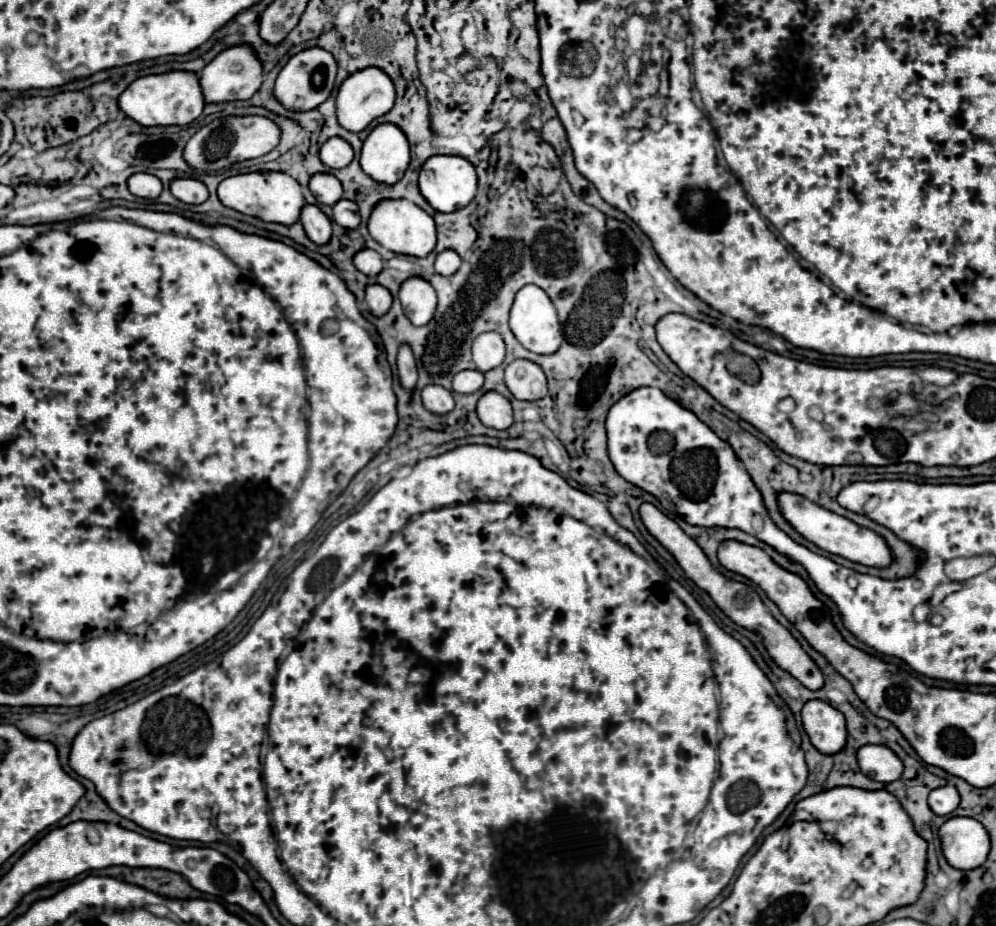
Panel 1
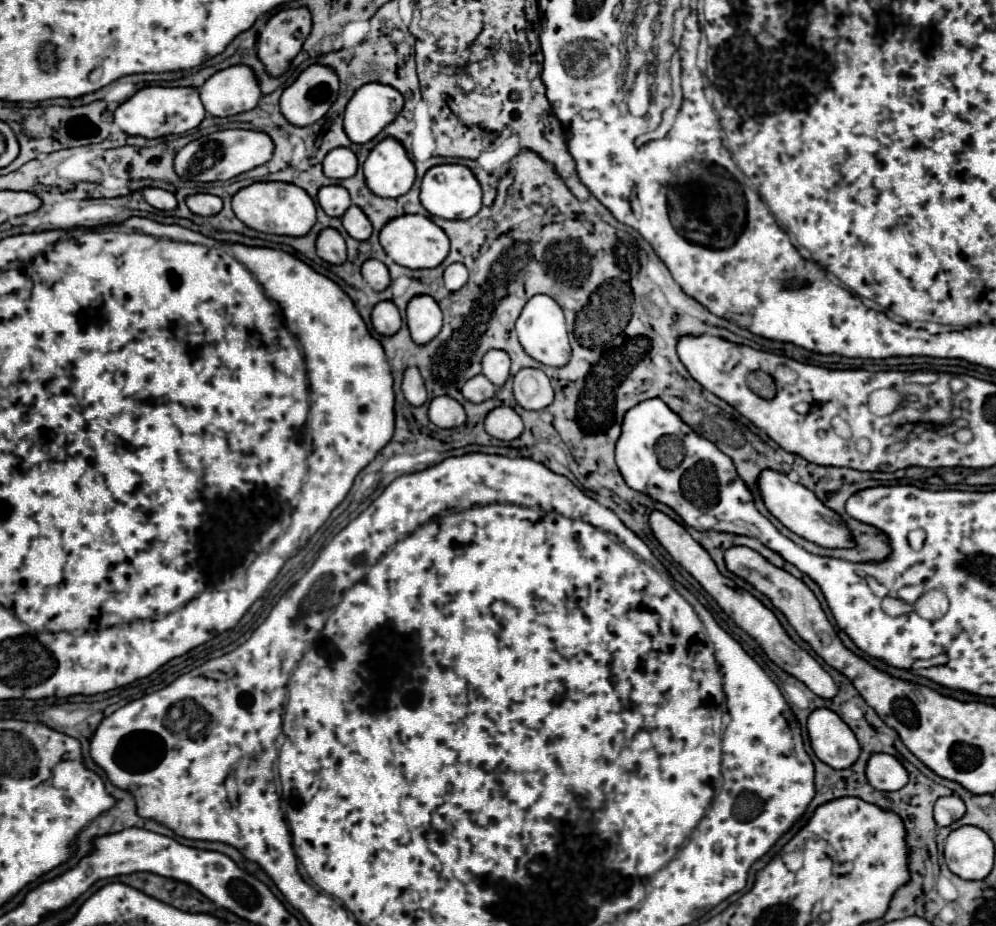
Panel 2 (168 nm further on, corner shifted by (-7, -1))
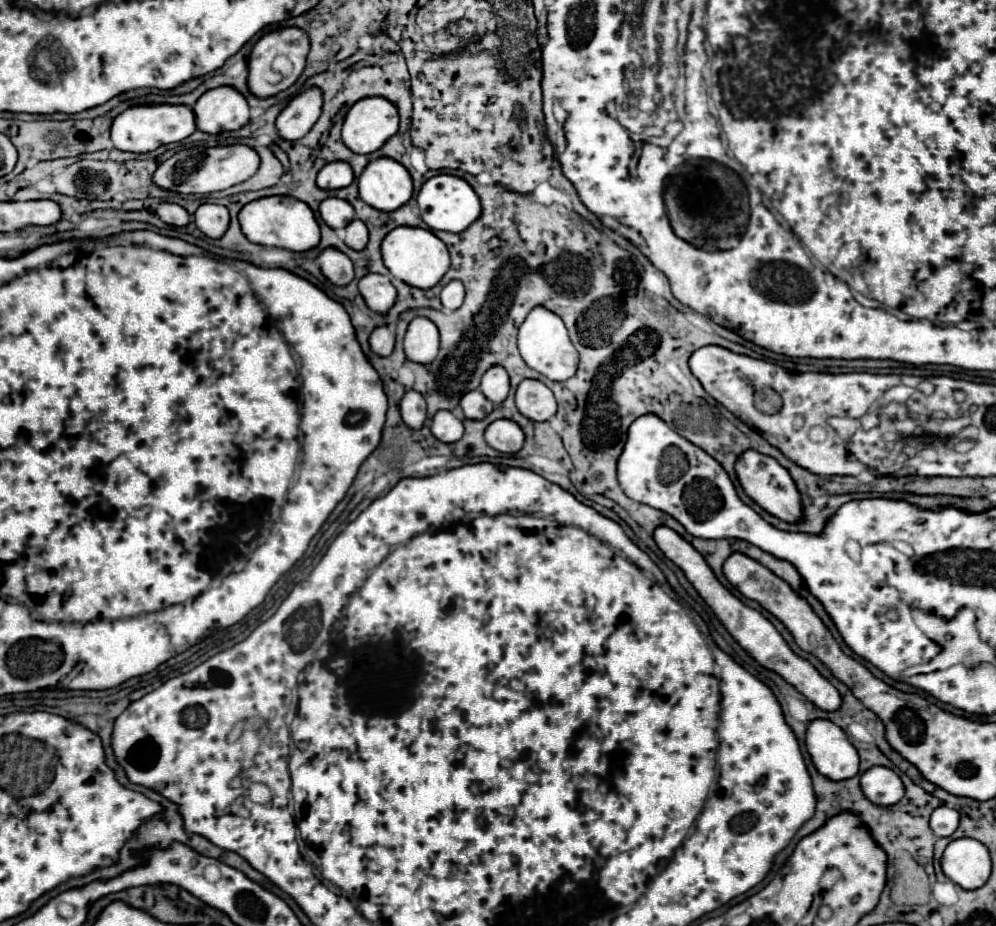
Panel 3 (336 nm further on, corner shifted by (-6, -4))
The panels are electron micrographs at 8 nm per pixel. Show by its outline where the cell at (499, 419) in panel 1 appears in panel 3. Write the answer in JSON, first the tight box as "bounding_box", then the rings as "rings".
{"bounding_box":[486,419,524,453],"rings":[[[496,419],[486,427],[486,443],[502,453],[516,453],[524,445],[524,433],[518,423],[510,419]]]}

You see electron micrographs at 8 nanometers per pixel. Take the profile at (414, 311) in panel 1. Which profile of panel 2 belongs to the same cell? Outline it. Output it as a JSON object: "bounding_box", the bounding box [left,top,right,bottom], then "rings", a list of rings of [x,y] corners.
{"bounding_box":[407,296,441,346],"rings":[[[415,296],[407,306],[407,324],[411,340],[419,346],[431,342],[441,328],[441,310],[431,296]]]}

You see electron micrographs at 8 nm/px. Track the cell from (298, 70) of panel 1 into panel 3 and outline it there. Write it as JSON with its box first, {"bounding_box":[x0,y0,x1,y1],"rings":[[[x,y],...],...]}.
{"bounding_box":[276,87,322,141],"rings":[[[310,87],[306,91],[302,91],[300,95],[296,95],[278,115],[276,119],[276,129],[280,133],[280,137],[288,139],[288,141],[296,141],[302,139],[310,127],[314,127],[314,123],[318,121],[320,113],[322,113],[322,91],[318,87]]]}

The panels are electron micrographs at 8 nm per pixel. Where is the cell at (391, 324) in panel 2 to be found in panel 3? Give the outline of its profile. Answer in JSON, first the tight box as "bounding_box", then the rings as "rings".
{"bounding_box":[370,325,396,357],"rings":[[[388,325],[376,327],[376,329],[372,331],[372,335],[370,335],[370,347],[372,347],[372,351],[378,353],[378,355],[382,355],[382,357],[386,357],[386,355],[392,353],[394,341],[396,341],[394,331],[392,331]]]}

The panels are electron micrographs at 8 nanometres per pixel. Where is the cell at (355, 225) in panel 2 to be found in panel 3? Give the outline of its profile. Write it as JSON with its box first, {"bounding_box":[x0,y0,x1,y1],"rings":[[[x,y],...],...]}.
{"bounding_box":[344,219,368,251],"rings":[[[360,219],[350,221],[348,227],[346,227],[346,239],[344,241],[346,241],[348,247],[352,247],[356,251],[364,249],[366,243],[368,243],[368,227]]]}

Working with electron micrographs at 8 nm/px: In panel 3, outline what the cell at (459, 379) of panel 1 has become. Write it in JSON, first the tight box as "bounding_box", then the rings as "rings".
{"bounding_box":[460,389,494,419],"rings":[[[474,389],[474,391],[468,391],[462,397],[460,407],[462,407],[462,411],[464,411],[464,415],[468,419],[482,419],[482,417],[486,417],[494,409],[494,403],[490,399],[486,399],[482,395],[482,391]]]}

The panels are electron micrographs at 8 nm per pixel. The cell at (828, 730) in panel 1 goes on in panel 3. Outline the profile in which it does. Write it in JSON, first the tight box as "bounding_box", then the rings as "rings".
{"bounding_box":[806,719,858,781],"rings":[[[814,719],[808,725],[806,749],[816,769],[832,781],[850,779],[858,773],[858,753],[842,727],[828,719]]]}

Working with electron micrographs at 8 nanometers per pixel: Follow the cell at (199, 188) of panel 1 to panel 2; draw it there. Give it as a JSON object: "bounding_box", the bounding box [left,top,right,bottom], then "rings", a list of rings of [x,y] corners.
{"bounding_box":[187,194,223,216],"rings":[[[195,194],[187,198],[187,206],[197,216],[215,216],[223,208],[223,200],[211,194]]]}

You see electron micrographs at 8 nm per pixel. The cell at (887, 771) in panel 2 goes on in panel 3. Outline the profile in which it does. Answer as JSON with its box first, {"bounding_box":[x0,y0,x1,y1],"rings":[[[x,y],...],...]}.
{"bounding_box":[860,767,904,807],"rings":[[[870,767],[862,777],[860,785],[864,795],[882,807],[898,803],[904,797],[902,779],[888,767]]]}

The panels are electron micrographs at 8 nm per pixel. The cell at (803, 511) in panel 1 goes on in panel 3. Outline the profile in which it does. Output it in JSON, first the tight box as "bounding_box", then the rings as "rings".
{"bounding_box":[736,449,804,523],"rings":[[[750,449],[750,451],[746,451],[746,455],[742,455],[742,459],[738,459],[736,475],[738,475],[746,495],[750,499],[754,499],[764,511],[768,511],[770,515],[774,515],[786,523],[802,523],[804,521],[800,491],[794,483],[794,479],[790,477],[790,473],[776,459]]]}

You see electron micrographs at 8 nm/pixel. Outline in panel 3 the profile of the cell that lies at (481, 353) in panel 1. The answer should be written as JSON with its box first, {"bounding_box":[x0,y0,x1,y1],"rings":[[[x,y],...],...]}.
{"bounding_box":[480,365,510,405],"rings":[[[492,365],[484,375],[482,375],[482,383],[480,383],[480,391],[494,403],[500,405],[502,399],[506,399],[510,389],[510,381],[508,381],[508,373],[502,365]]]}

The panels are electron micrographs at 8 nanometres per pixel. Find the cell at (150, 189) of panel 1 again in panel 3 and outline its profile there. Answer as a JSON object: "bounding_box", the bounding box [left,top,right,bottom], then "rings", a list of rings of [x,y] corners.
{"bounding_box":[156,203,190,227],"rings":[[[160,203],[156,207],[156,215],[168,223],[168,225],[176,225],[176,227],[182,227],[190,221],[190,215],[176,203]]]}

